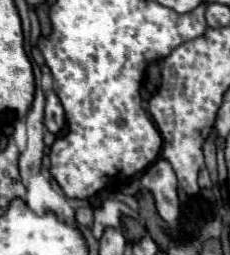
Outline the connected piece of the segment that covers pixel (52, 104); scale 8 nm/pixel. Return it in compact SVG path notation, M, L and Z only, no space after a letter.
M48 89L46 91L46 113L44 113L44 125L50 133L58 133L64 127L64 109L58 99L58 95Z

